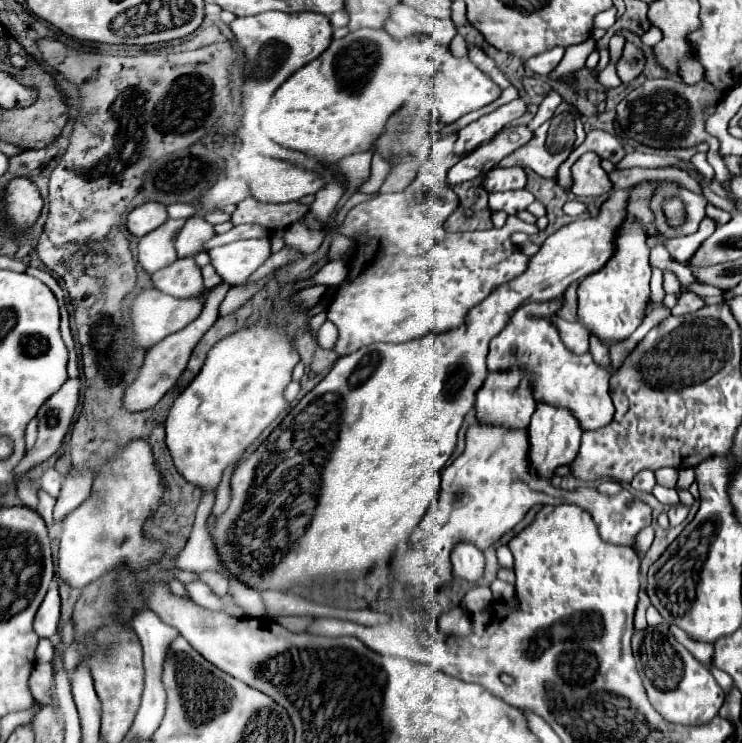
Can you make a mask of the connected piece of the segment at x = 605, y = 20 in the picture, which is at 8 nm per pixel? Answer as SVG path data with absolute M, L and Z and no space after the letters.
M609 8L609 10L603 10L595 16L595 28L611 28L617 20L617 10L615 8Z

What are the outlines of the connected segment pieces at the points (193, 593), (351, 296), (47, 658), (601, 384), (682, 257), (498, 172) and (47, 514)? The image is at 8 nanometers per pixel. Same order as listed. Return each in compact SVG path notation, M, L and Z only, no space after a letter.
M199 580L185 584L185 590L187 590L189 598L191 598L195 604L205 606L205 608L209 608L209 610L223 610L225 606L231 605L231 601L234 604L230 595L226 595L225 597L217 596L217 594L213 594L213 592L209 590L207 584L203 584L203 582L199 582Z
M470 153L427 160L405 192L371 196L367 202L351 208L345 222L339 224L339 232L347 238L362 239L351 258L347 280L339 286L327 314L339 330L335 342L339 356L351 354L371 342L407 342L429 332L455 328L463 322L467 310L479 304L497 284L525 270L527 256L511 244L509 234L530 232L537 230L537 226L509 215L501 230L451 234L441 224L431 222L425 202L411 204L411 192L419 188L431 192L431 200L457 198L453 190L445 188L443 180L447 170Z
M41 638L37 646L37 662L51 662L53 660L53 642L49 638Z
M561 296L551 302L531 304L517 310L511 316L509 324L505 326L505 330L499 332L497 338L493 340L487 356L487 366L489 370L507 370L515 364L523 364L527 370L535 374L533 376L535 400L571 408L575 410L575 416L579 418L583 430L595 430L609 424L615 412L609 396L611 370L597 364L589 352L577 356L563 346L557 328L549 322L549 316L553 316L559 306Z
M705 218L695 234L683 236L683 238L671 238L671 240L665 242L665 248L667 248L669 254L675 256L679 262L687 262L687 258L693 256L695 248L699 248L699 244L701 244L707 236L711 236L713 230L715 230L715 224Z
M497 166L491 170L485 178L485 188L487 192L497 192L497 190L521 190L527 184L527 174L523 168L501 168Z
M37 492L39 494L39 506L37 506L37 512L39 516L45 520L45 524L51 528L55 522L53 522L53 506L55 506L55 500L51 496L47 496L47 492Z

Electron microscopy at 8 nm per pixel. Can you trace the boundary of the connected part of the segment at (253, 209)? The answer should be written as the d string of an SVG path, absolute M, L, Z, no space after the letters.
M245 198L237 204L237 210L231 214L233 224L261 224L269 230L283 230L305 216L309 206L301 202L287 202L287 204L263 204L253 198Z

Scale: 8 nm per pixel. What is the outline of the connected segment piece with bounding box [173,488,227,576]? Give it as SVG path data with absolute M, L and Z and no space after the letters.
M217 488L203 490L203 494L201 494L191 540L173 560L175 566L181 570L191 570L191 572L217 570L217 572L223 572L227 576L227 570L219 562L219 556L215 552L215 546L213 546L213 540L211 540L211 534L207 528L207 520L211 516L211 510L215 504L215 492L217 492Z

